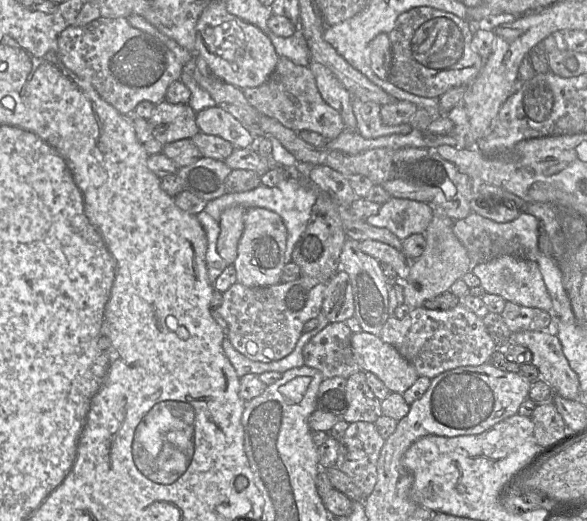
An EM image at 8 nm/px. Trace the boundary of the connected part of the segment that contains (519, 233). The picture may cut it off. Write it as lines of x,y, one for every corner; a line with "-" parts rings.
525,210
521,211
516,219
507,223
496,223
471,212
464,219
454,221
453,232
467,250
473,266
506,255
536,261
540,253
538,220

